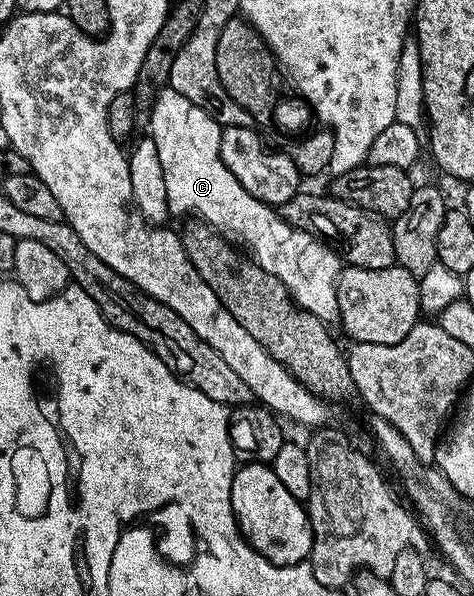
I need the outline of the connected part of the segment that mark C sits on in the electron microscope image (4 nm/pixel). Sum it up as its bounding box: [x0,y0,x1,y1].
[149,84,341,320]

